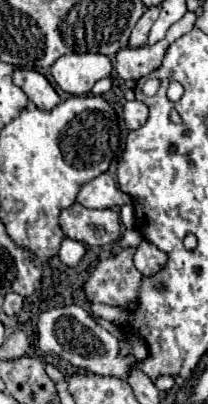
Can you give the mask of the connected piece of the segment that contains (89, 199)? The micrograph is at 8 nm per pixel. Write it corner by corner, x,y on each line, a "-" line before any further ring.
100,174
98,178
94,178
92,182
88,182
86,186
82,186
82,190
78,192
78,202
86,208
116,208
122,204
128,204
132,198
126,196
118,184
114,182
114,178
110,174

